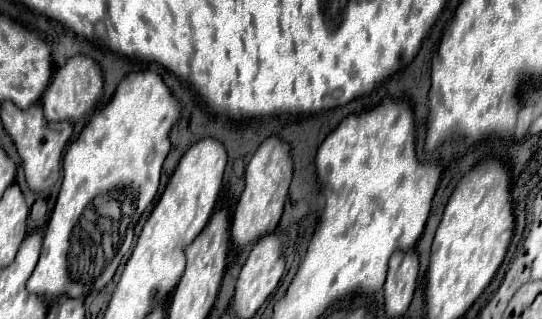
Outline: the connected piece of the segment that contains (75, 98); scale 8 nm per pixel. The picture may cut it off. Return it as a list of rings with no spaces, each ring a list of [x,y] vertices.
[[[73,56],[63,68],[59,68],[49,84],[49,88],[43,94],[43,114],[49,122],[77,122],[83,118],[99,100],[103,92],[103,74],[95,60],[87,56]]]

